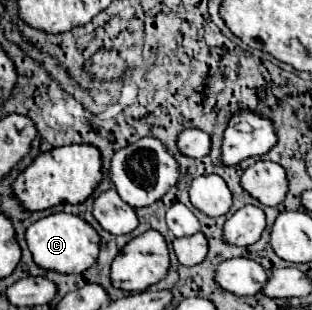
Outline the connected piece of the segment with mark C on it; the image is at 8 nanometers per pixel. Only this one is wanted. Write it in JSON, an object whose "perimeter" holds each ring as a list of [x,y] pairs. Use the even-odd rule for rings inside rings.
{"perimeter":[[[65,212],[49,214],[33,222],[27,228],[25,238],[37,266],[45,270],[57,270],[63,274],[81,274],[83,270],[87,270],[97,260],[101,244],[101,238],[91,224],[87,224],[83,218],[75,214],[65,214]]]}

